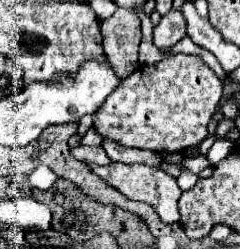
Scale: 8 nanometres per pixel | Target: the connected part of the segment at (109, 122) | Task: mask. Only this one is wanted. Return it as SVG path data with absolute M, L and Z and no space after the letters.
M177 53L159 63L143 65L133 75L129 75L121 83L121 89L111 93L105 105L95 113L93 129L103 137L103 141L115 141L123 147L151 149L159 155L181 153L187 147L199 143L207 135L207 125L211 121L211 115L215 113L219 99L221 99L221 79L215 75L215 71L207 67L199 55Z

